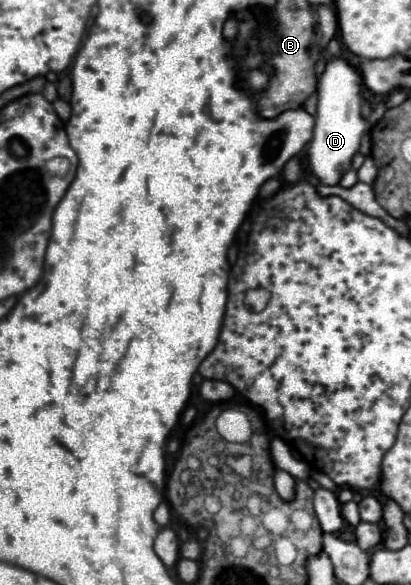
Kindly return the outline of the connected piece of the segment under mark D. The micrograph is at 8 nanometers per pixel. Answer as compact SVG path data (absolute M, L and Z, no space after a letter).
M330 57L326 61L324 73L318 77L318 109L314 135L308 147L308 159L312 173L324 185L336 185L340 177L350 169L352 155L358 151L362 137L370 131L370 125L360 115L362 105L362 77L356 67L352 67L342 57Z

